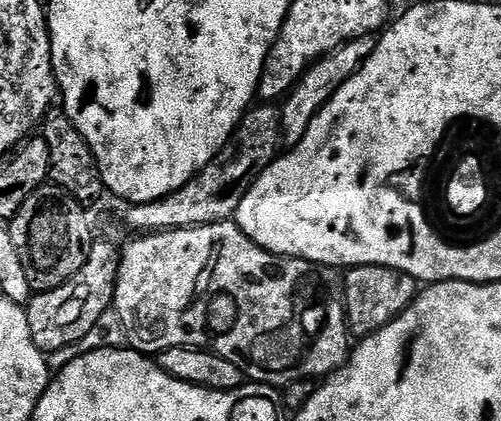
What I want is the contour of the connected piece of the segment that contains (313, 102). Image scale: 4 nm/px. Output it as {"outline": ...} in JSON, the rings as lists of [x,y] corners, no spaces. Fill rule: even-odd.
{"outline":[[[373,36],[355,38],[334,48],[332,52],[322,56],[316,64],[310,64],[304,76],[297,81],[293,91],[284,97],[279,108],[283,140],[286,145],[292,146],[301,141],[303,134],[307,134],[307,126],[311,126],[319,110],[336,94],[339,86],[343,86],[343,82],[350,80],[361,69],[364,60],[373,53],[374,43]]]}

